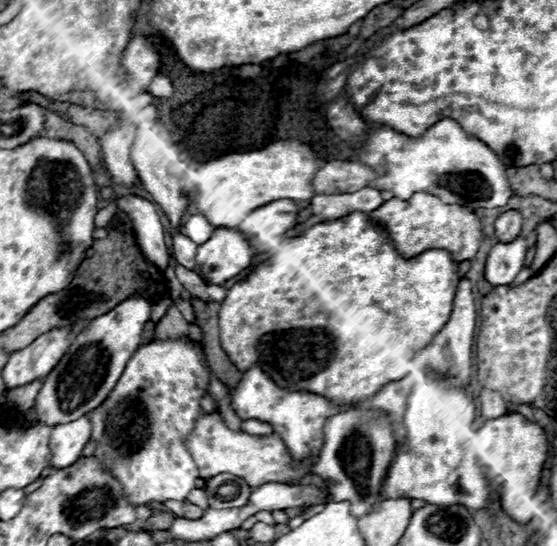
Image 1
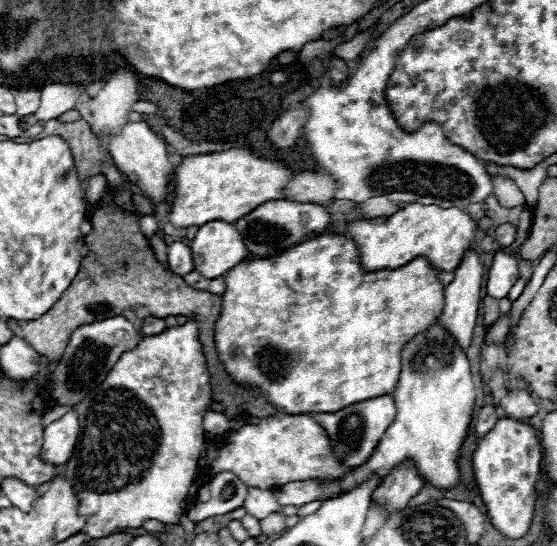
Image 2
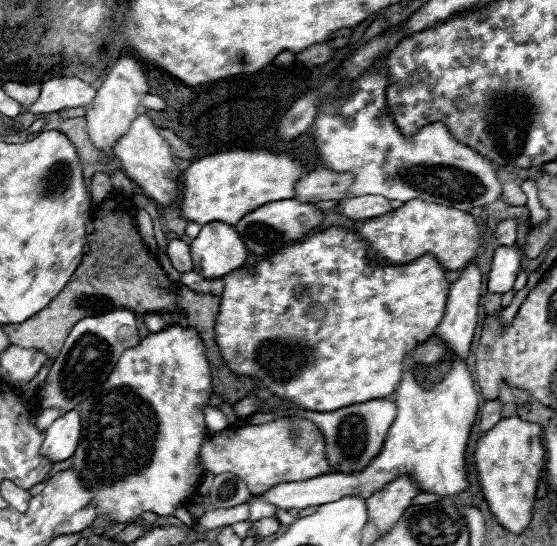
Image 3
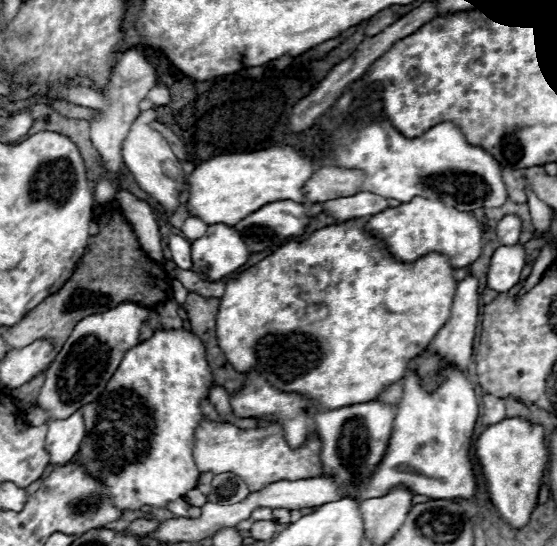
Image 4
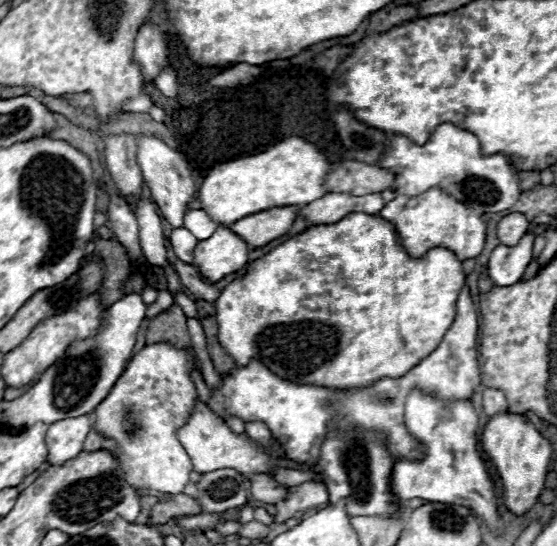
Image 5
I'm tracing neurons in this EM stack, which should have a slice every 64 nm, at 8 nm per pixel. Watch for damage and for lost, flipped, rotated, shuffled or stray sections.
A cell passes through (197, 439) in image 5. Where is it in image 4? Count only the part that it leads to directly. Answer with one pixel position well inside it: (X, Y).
(261, 456)

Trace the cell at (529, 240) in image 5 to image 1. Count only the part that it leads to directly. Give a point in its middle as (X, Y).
(506, 261)

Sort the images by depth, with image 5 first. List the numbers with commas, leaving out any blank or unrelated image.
5, 1, 4, 3, 2

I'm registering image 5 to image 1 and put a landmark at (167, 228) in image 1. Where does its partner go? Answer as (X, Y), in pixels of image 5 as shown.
(165, 225)

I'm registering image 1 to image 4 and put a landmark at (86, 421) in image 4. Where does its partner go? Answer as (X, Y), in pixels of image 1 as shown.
(88, 424)

